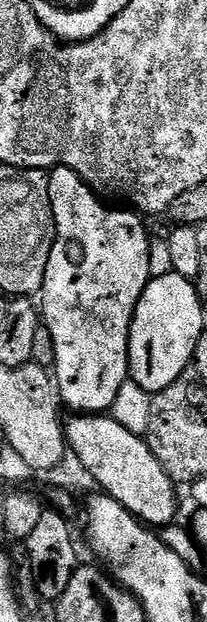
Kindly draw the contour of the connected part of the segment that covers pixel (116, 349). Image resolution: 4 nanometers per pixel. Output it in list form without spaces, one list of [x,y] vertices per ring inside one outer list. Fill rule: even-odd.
[[[57,167],[51,170],[48,186],[50,187],[50,199],[52,200],[54,219],[56,220],[56,242],[50,251],[50,263],[46,263],[46,279],[44,280],[42,290],[42,298],[44,297],[42,325],[49,329],[50,335],[52,336],[52,352],[54,354],[54,362],[56,361],[54,380],[61,402],[65,406],[77,405],[80,408],[77,410],[83,411],[85,414],[96,415],[101,411],[111,410],[115,402],[115,397],[130,377],[130,370],[128,368],[128,333],[132,330],[132,320],[134,319],[134,311],[136,310],[138,299],[142,295],[142,291],[146,291],[148,282],[154,273],[154,270],[152,270],[152,253],[148,250],[148,242],[150,242],[148,226],[145,218],[131,208],[107,209],[100,202],[103,200],[72,169],[61,169]]]

